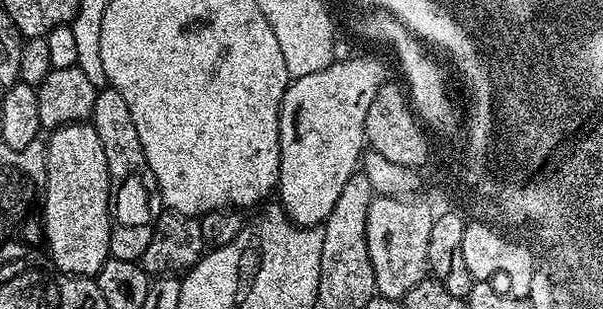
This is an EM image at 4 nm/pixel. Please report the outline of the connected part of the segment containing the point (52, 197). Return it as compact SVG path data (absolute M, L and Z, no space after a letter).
M84 122L82 124L67 124L63 128L56 128L46 137L47 150L47 189L43 191L41 201L41 232L47 235L47 248L51 251L50 263L54 264L60 272L68 272L70 276L98 277L101 266L111 256L111 230L113 227L113 193L111 191L111 175L109 174L109 162L105 158L105 146L101 146L101 138L97 138L97 130L94 124Z

